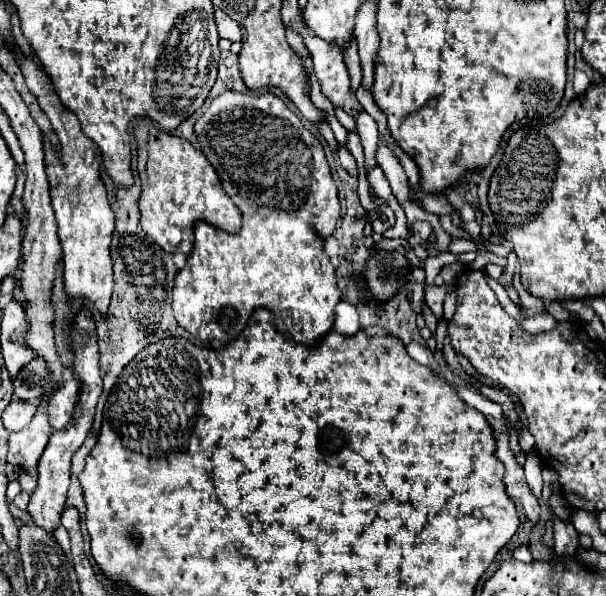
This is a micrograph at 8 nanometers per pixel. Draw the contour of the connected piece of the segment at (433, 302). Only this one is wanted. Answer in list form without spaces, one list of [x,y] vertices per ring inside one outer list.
[[[445,283],[441,286],[425,285],[424,293],[427,306],[432,310],[438,320],[442,319],[444,316],[443,303],[447,294],[447,285]]]

